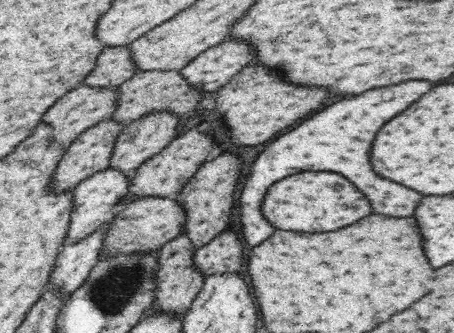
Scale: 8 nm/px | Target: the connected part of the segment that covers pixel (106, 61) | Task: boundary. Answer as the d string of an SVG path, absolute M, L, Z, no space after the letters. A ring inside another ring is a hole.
M128 46L122 48L106 48L98 56L96 68L84 78L84 84L88 86L118 87L119 84L132 78L139 68L131 59Z

